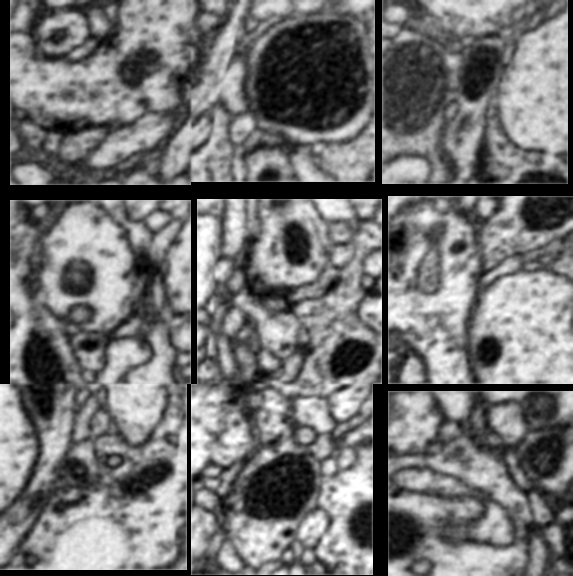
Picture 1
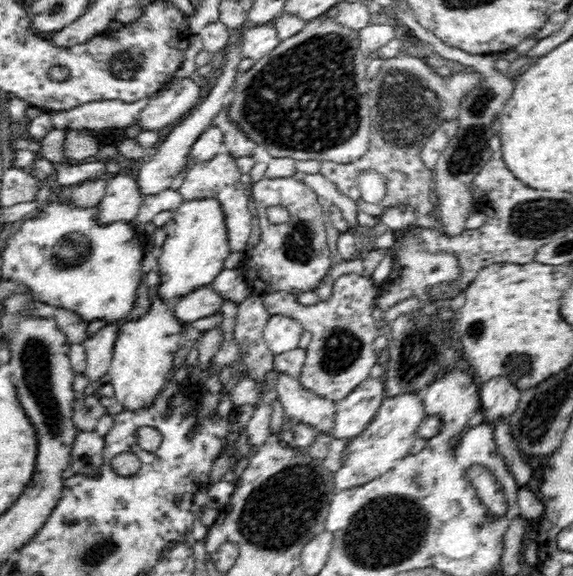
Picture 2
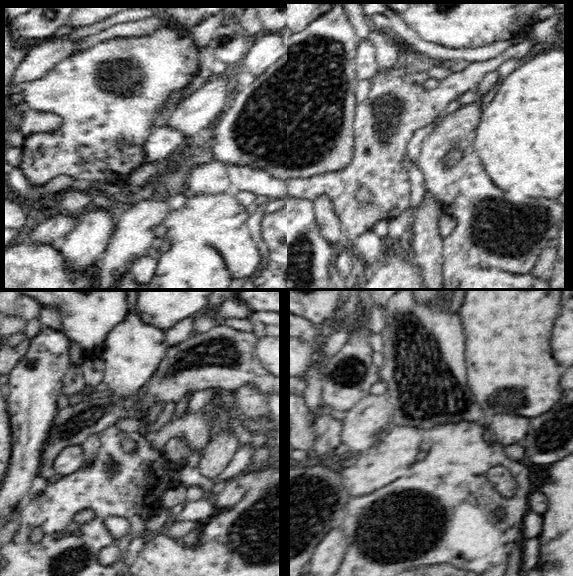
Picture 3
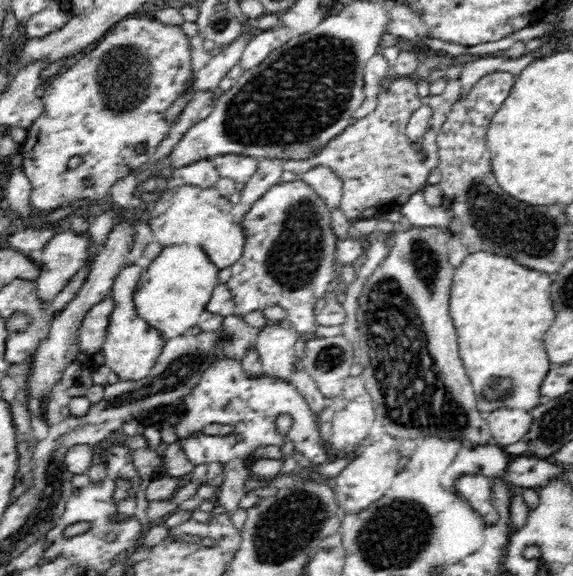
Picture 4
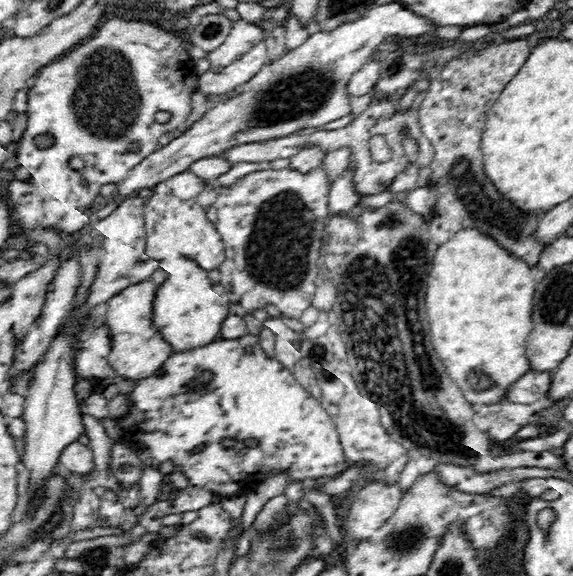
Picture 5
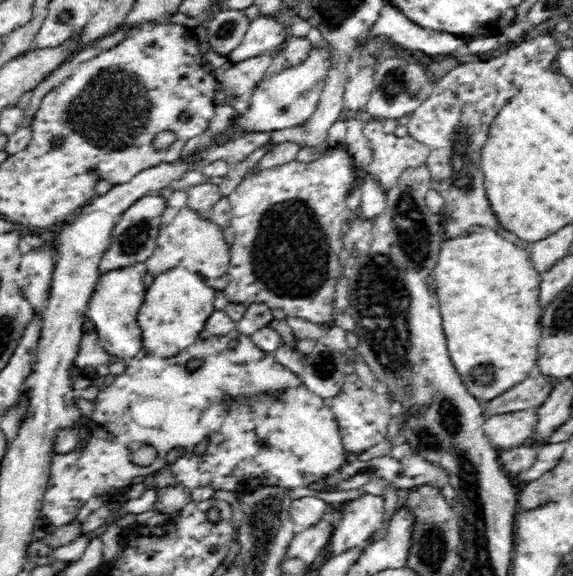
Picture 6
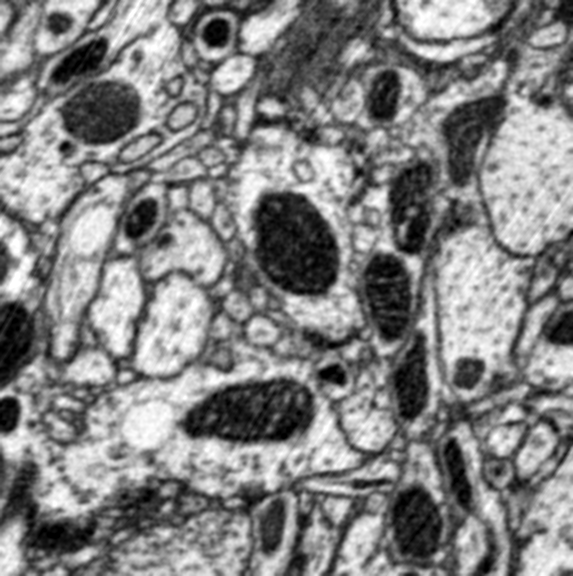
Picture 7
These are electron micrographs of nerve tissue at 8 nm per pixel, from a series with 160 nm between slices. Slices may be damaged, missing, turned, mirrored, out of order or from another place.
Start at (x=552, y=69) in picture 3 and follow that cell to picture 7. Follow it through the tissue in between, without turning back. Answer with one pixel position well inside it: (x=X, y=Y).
(x=538, y=182)

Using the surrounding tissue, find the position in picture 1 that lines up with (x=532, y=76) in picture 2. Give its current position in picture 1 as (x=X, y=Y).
(x=527, y=49)

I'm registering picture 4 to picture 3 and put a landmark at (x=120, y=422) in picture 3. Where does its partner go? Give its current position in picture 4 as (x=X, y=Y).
(x=130, y=418)

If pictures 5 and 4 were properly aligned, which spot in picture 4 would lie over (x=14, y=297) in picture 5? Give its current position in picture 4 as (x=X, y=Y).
(x=6, y=279)

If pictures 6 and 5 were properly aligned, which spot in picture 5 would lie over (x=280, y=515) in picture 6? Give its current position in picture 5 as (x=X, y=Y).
(x=285, y=525)

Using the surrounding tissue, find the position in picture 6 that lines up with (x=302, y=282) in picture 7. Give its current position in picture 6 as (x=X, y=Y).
(x=295, y=282)

